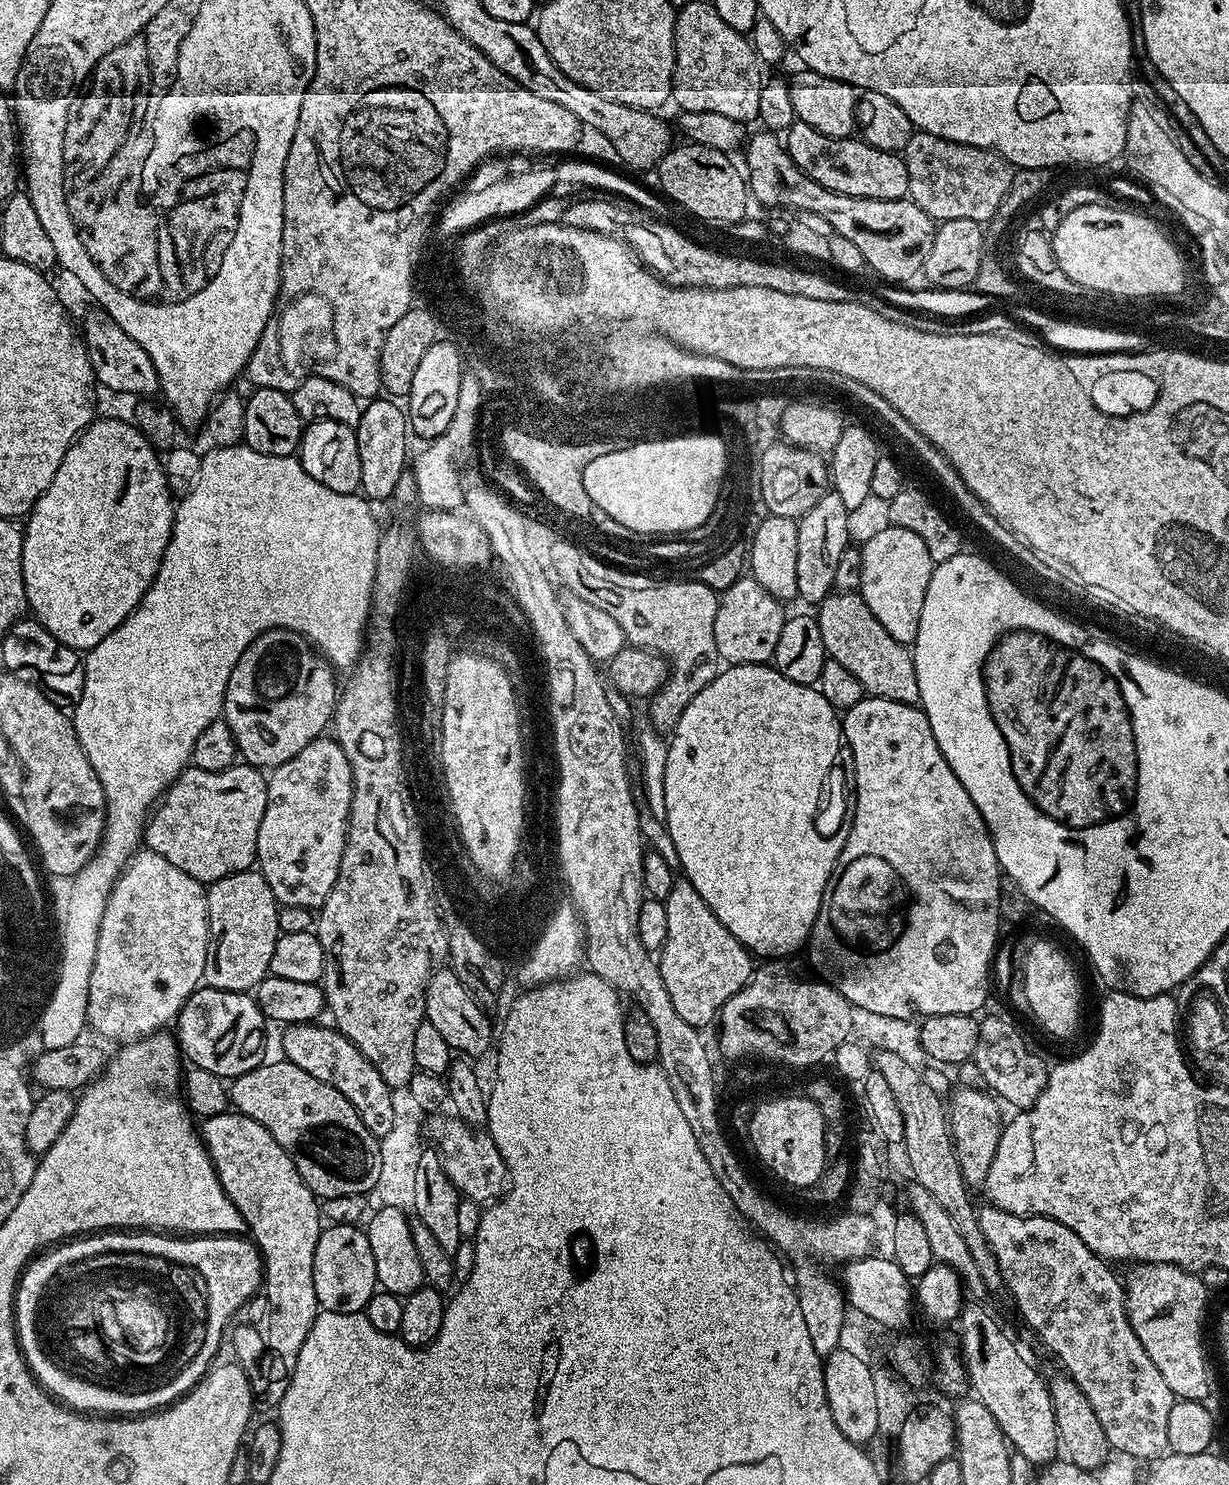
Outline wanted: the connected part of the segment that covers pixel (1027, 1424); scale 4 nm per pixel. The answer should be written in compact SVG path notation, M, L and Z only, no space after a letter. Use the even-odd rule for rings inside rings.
M968 1302L960 1310L960 1344L966 1384L971 1395L994 1414L994 1422L1002 1430L1012 1452L1022 1454L1037 1466L1052 1463L1061 1451L1054 1402L1050 1398L1049 1381L1036 1373L1036 1368L1020 1353L1020 1348L1000 1329L1000 1324L980 1305Z

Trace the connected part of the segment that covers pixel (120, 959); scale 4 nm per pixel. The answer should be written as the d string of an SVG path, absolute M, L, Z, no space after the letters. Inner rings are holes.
M149 850L137 851L136 855L128 861L124 871L121 872L113 884L106 910L100 919L98 930L98 948L94 954L94 970L90 970L90 990L88 991L88 1019L87 1027L92 1028L104 1040L117 1040L117 1045L123 1046L134 1040L141 1040L147 1036L159 1033L167 1023L168 1025L179 1015L180 1008L185 1001L196 993L201 987L206 970L206 950L208 949L208 894L205 885L190 877L183 870L178 870L173 863L165 857Z

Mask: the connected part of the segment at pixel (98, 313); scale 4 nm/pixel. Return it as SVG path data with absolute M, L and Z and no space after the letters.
M92 306L92 309L85 314L82 339L84 347L88 349L96 383L101 389L109 388L112 392L125 392L126 395L132 396L131 398L152 398L160 392L158 370L154 370L154 362L150 362L150 354L146 354L146 350L142 350L142 346L138 346L138 342L134 342L134 338L130 338L130 334L126 334L126 330L122 330L122 326L118 326L118 322L114 322L114 318L110 318L110 314L106 314L103 308Z

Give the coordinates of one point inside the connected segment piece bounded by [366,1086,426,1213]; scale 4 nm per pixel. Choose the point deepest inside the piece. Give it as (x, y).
(395, 1186)

